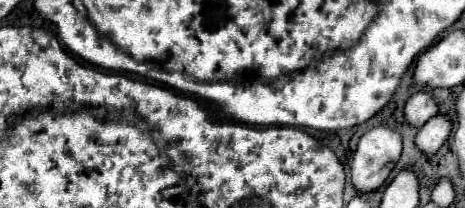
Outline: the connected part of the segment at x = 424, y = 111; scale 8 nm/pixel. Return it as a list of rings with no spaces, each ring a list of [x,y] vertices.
[[[418,92],[410,96],[410,100],[404,106],[404,118],[414,128],[424,126],[436,114],[438,114],[438,104],[428,92]]]

